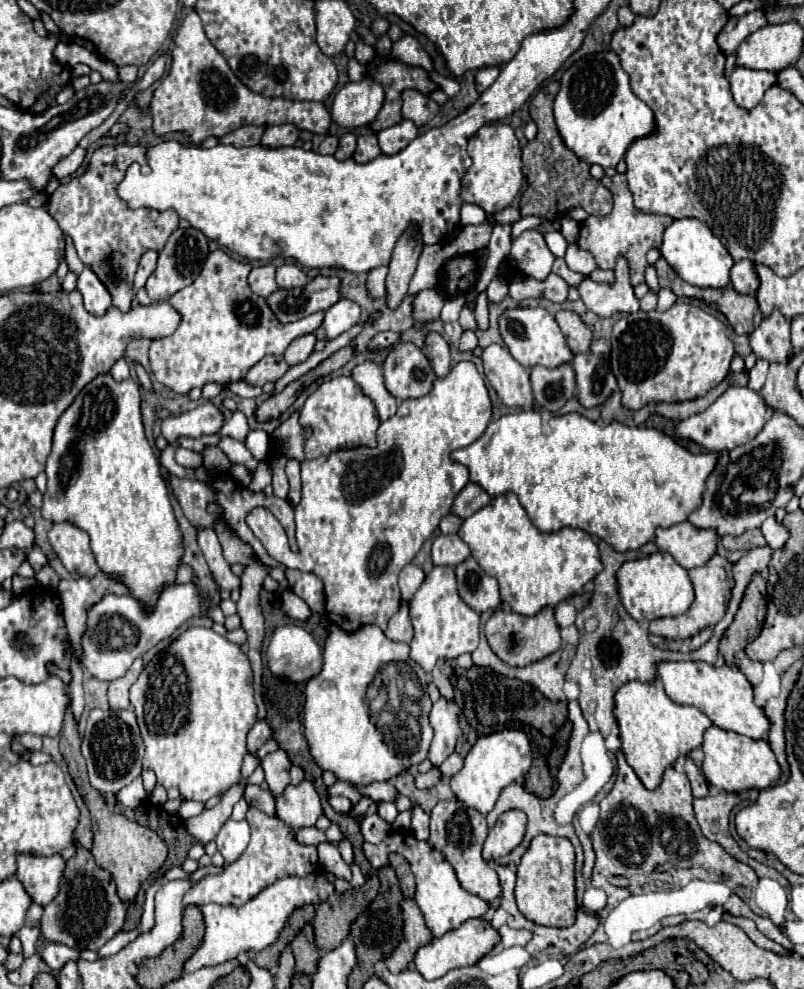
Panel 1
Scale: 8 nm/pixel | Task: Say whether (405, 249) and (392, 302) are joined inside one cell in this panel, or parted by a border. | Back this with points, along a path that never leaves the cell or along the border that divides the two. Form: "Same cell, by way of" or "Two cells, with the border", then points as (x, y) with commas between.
Same cell, by way of (400, 292)

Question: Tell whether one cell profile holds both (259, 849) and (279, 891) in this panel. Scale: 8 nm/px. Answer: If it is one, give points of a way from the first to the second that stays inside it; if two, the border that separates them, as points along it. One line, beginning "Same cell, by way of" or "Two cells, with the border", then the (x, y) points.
Two cells, with the border (199, 907), (209, 903), (242, 907), (247, 901), (256, 897), (263, 889), (272, 885), (275, 881), (283, 879), (283, 877), (308, 877), (319, 869)

